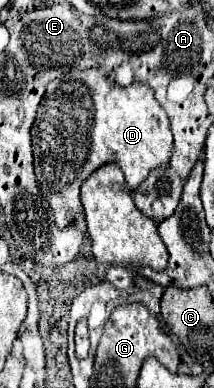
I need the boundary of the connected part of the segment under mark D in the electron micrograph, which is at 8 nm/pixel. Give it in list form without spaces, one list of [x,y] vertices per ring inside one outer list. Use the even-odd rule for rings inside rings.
[[[103,70],[71,72],[63,78],[49,82],[47,92],[39,104],[35,122],[31,126],[31,138],[33,138],[37,186],[53,210],[55,224],[59,230],[71,226],[79,218],[83,220],[85,210],[79,204],[79,188],[97,168],[115,162],[125,174],[127,188],[133,192],[143,180],[147,180],[147,176],[155,168],[169,164],[173,154],[173,136],[169,128],[169,118],[153,98],[153,92],[143,84],[131,84],[127,88],[119,88],[105,76]]]

